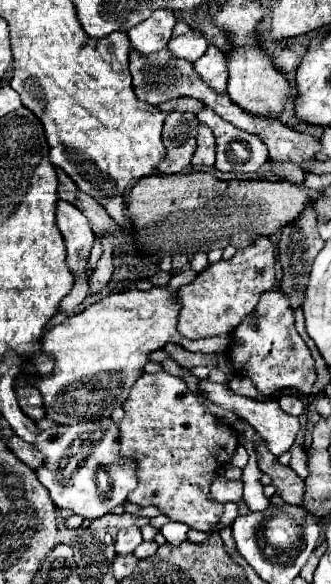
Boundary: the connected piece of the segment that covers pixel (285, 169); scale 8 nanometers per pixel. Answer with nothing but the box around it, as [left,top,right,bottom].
[272,162,304,184]

